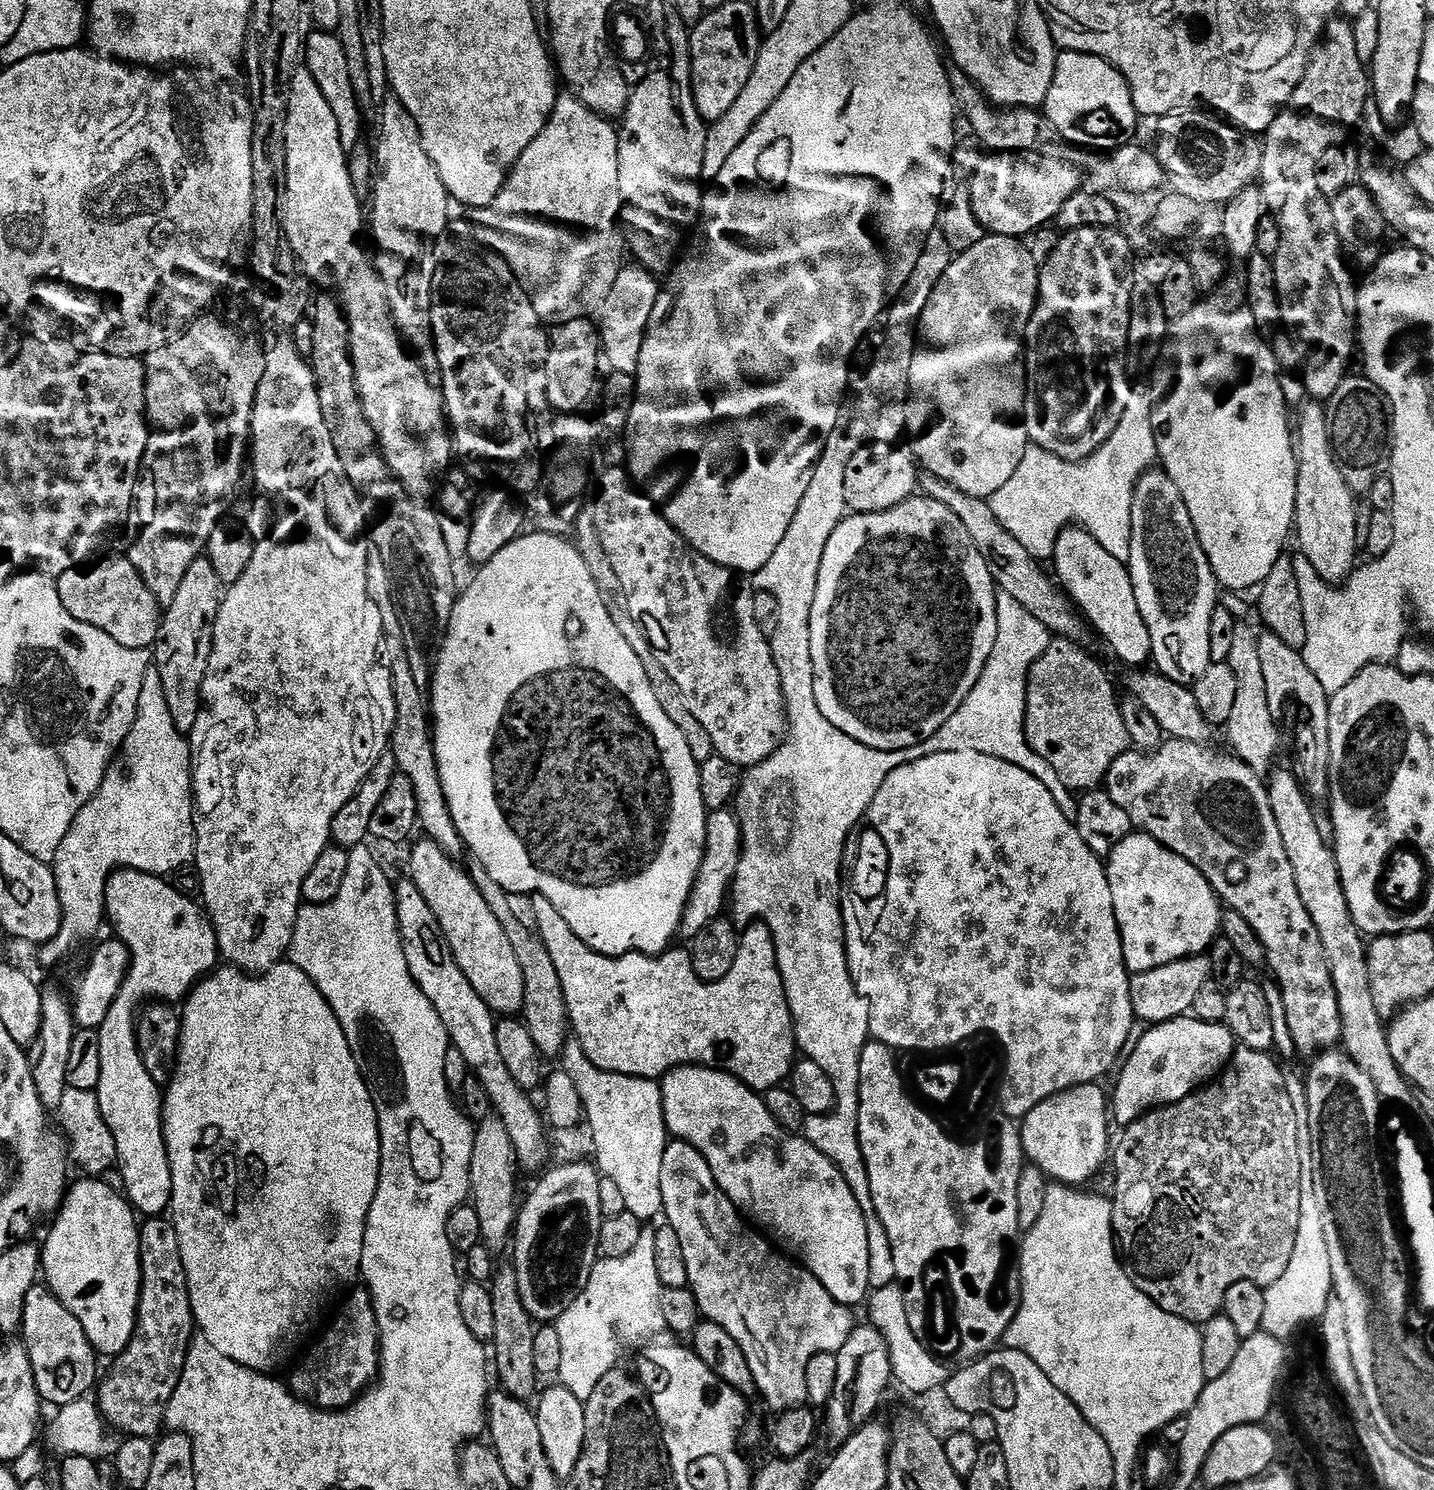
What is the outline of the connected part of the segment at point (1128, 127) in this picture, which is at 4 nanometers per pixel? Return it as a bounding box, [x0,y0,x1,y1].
[1042,51,1138,150]

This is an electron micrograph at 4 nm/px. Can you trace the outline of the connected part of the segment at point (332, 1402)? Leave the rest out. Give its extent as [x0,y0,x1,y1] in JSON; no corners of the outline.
[291,1291,382,1410]

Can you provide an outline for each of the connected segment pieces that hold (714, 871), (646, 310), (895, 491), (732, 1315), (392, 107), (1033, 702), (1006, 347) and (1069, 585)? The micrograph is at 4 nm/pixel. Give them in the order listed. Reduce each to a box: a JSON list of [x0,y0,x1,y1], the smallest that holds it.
[[679,810,741,942],[598,264,660,375],[844,444,918,513],[661,1139,854,1414],[370,98,450,370],[1024,639,1130,790],[906,234,1040,500],[1051,526,1152,666]]

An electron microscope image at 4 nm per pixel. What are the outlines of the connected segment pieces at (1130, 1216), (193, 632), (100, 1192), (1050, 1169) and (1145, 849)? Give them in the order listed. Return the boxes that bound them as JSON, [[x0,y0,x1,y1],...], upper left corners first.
[[1112,1047,1302,1326],[154,558,222,726],[42,1178,142,1358],[1019,1083,1110,1186],[1106,830,1222,973]]

